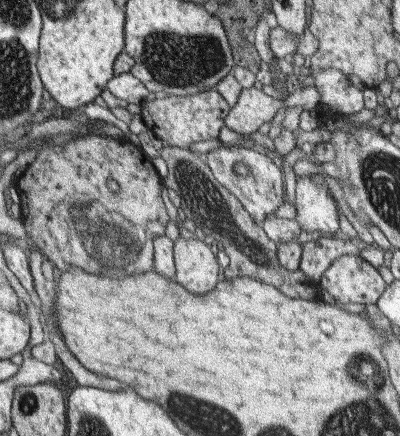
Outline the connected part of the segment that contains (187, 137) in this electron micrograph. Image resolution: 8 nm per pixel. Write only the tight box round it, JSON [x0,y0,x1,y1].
[141,88,231,149]

